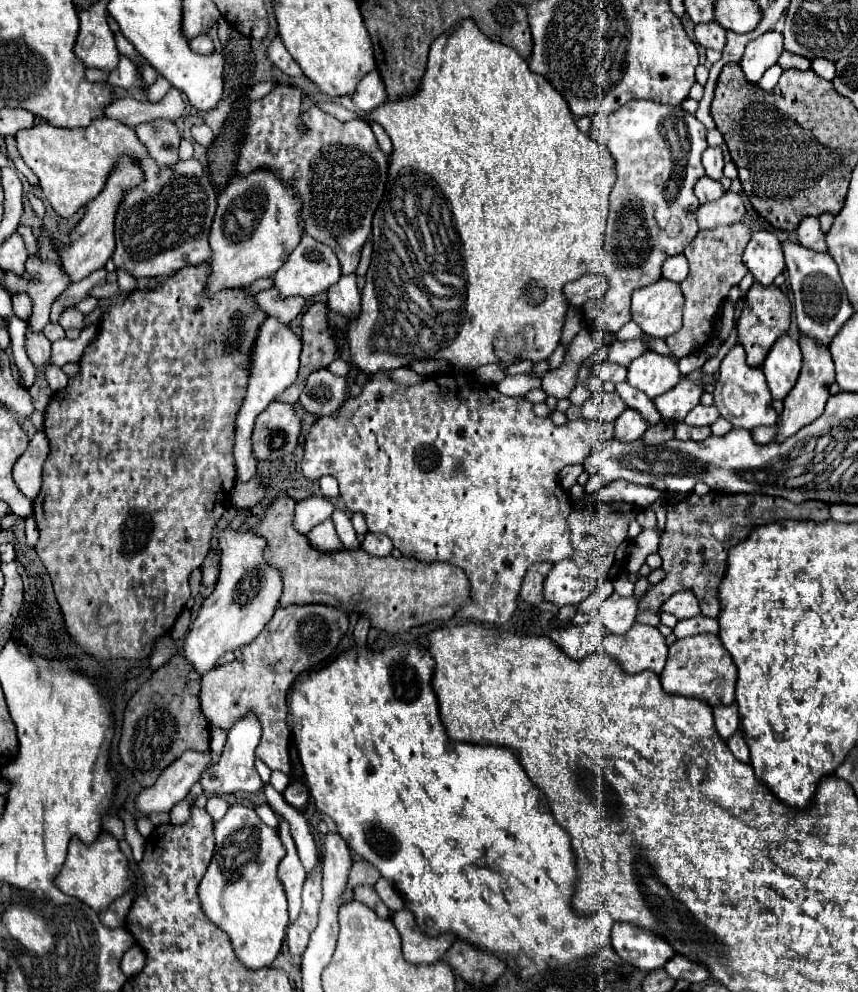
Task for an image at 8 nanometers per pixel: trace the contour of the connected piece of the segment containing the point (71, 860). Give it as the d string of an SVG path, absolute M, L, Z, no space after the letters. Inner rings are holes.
M101 833L101 837L97 837L97 841L91 843L91 845L85 845L79 839L73 839L69 843L69 853L67 853L65 867L57 875L55 883L63 893L81 899L93 911L101 913L115 899L123 897L131 889L127 857L121 853L119 843L111 833Z

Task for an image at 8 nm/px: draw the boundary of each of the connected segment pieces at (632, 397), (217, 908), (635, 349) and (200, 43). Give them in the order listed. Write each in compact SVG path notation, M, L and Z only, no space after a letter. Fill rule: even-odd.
M627 381L617 383L617 385L615 385L615 391L617 391L619 397L625 399L627 407L643 413L643 417L647 419L649 425L657 425L657 423L661 421L661 415L659 415L659 411L655 409L655 403L653 403L651 399L647 399L647 395L643 395L643 391L631 387Z
M239 803L231 805L225 817L215 823L215 837L215 855L199 885L203 911L231 937L243 965L249 969L267 967L277 957L289 925L287 895L277 877L277 867L287 851L277 829L265 825L253 807Z
M645 335L631 341L615 341L609 349L609 361L615 361L619 365L629 365L633 359L637 359L647 351L651 351L651 347L647 345Z
M203 33L203 35L197 35L195 39L191 39L191 47L193 47L195 53L207 55L207 53L211 53L211 49L213 49L213 41Z

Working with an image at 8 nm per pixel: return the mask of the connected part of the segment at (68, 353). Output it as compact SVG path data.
M91 325L87 329L81 331L81 335L77 339L59 339L53 343L53 351L51 351L51 365L65 365L69 361L77 363L79 355L83 353L83 347L87 347L87 343L91 341L91 337L95 337L97 333L97 325Z

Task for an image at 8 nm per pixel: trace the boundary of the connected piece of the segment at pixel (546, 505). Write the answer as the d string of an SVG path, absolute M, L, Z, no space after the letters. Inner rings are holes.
M387 373L373 375L373 379L363 387L363 393L359 397L349 399L343 405L343 411L339 413L337 419L327 417L327 419L317 419L307 435L305 441L305 457L303 457L303 473L311 481L319 481L323 475L331 475L339 481L339 491L341 499L345 501L347 509L351 513L363 513L367 527L371 533L385 533L391 537L395 549L403 553L403 557L411 559L421 559L423 563L433 563L433 561L443 561L451 563L455 567L461 567L469 579L469 589L471 589L471 599L463 603L463 607L457 611L457 619L471 619L477 623L489 623L489 625L503 625L511 621L515 609L517 609L517 597L519 589L525 577L525 571L537 563L537 561L551 561L557 563L561 559L567 559L573 555L573 545L571 545L571 531L567 525L567 517L571 513L571 499L567 491L561 489L557 483L557 475L561 473L563 467L567 465L579 465L583 459L589 455L593 441L589 439L587 433L587 423L583 419L577 421L567 421L565 425L557 427L549 417L537 417L533 413L533 405L525 399L519 397L505 397L497 389L485 389L485 393L475 387L467 377L463 375L449 375L449 377L439 377L443 379L441 385L439 381L429 381L425 379L423 383L417 383L413 387L399 387L395 381L389 379Z

